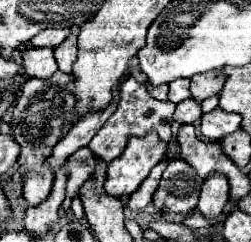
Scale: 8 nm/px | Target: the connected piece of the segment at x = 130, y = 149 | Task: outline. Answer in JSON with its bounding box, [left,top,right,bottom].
[104,133,168,199]

